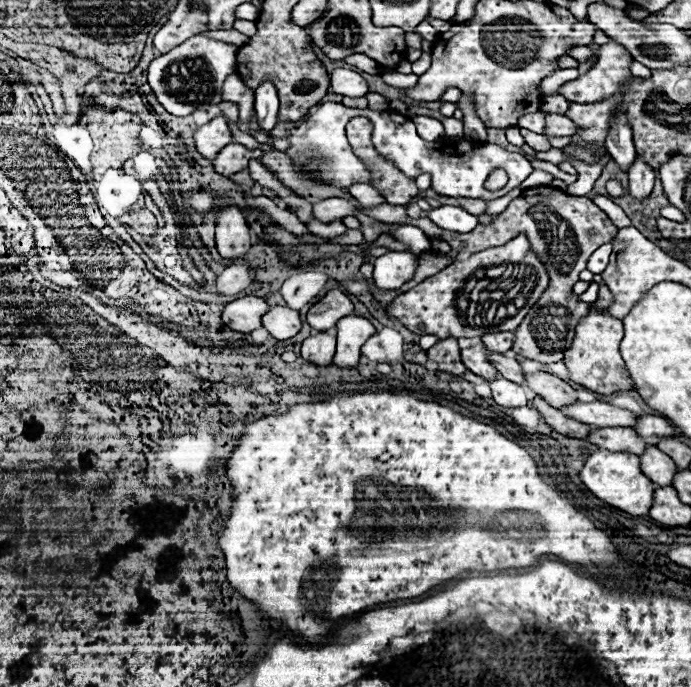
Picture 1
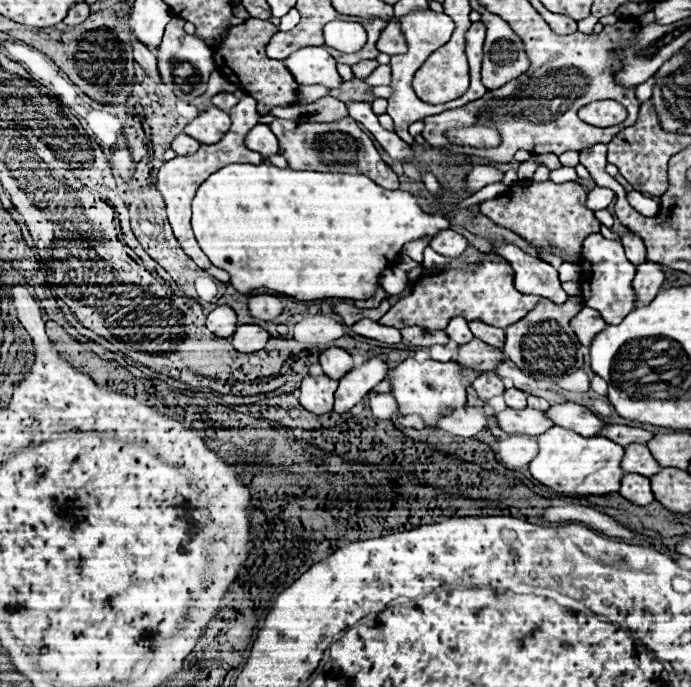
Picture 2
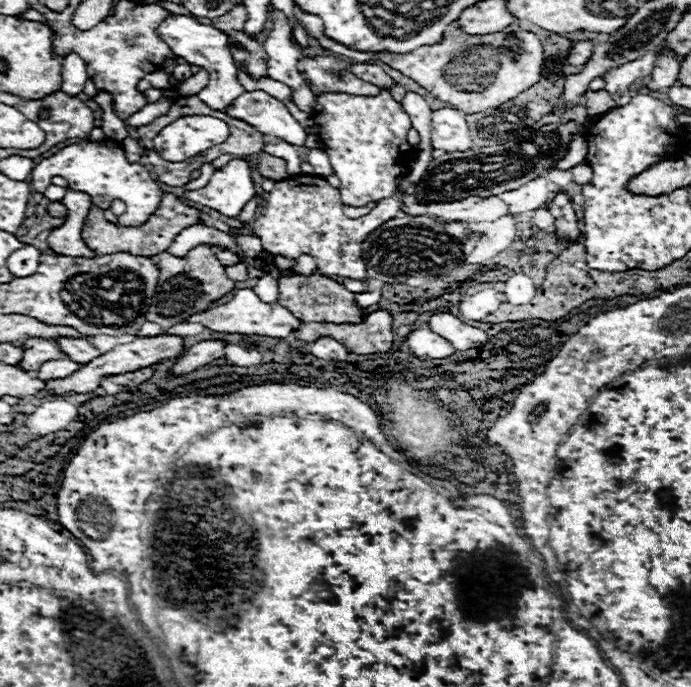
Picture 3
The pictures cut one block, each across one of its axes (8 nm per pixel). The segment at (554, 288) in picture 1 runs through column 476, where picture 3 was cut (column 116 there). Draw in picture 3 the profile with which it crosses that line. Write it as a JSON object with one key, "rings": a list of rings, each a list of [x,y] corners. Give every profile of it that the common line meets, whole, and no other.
{"rings":[[[164,194],[164,200],[156,212],[156,216],[144,224],[144,226],[132,226],[132,228],[122,228],[122,226],[114,226],[112,222],[108,222],[104,218],[104,212],[98,206],[92,206],[84,228],[82,228],[82,238],[88,244],[90,250],[94,250],[96,254],[112,254],[112,252],[132,252],[132,254],[144,254],[144,256],[154,256],[156,252],[164,252],[168,250],[168,246],[172,244],[172,240],[180,234],[180,230],[192,226],[192,224],[202,224],[200,220],[200,210],[190,208],[188,204],[182,202],[180,196],[174,194]]]}

